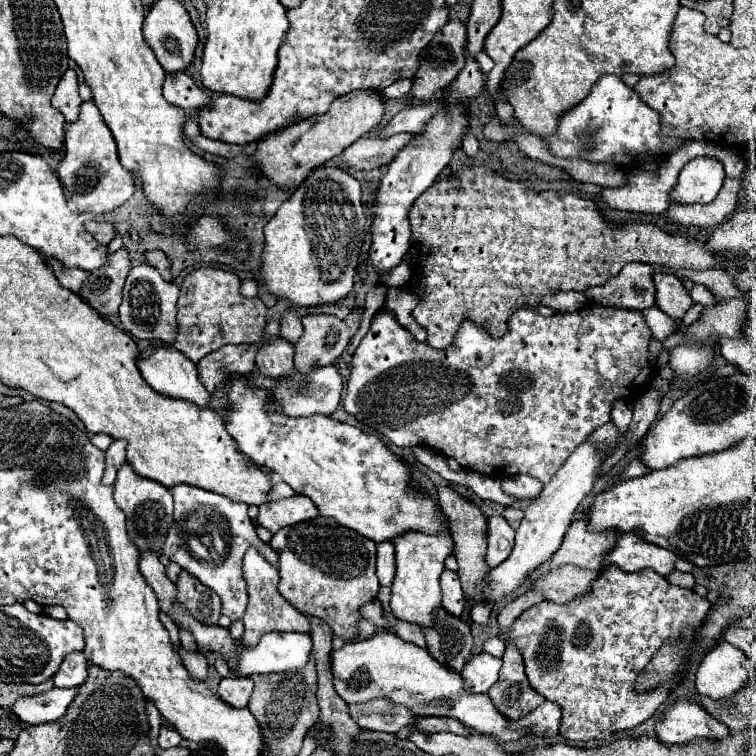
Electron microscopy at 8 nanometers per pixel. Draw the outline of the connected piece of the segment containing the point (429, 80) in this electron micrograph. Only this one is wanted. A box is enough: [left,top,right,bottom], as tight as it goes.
[411,19,465,99]

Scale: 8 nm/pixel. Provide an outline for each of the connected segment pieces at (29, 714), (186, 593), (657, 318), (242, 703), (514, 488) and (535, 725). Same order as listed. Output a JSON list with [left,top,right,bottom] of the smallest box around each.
[[13,687,77,725],[177,571,219,625],[643,307,675,339],[219,677,253,707],[501,475,543,501],[517,701,561,737]]

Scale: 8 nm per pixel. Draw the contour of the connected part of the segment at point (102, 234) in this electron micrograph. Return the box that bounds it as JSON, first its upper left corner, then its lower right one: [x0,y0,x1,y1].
[85,219,115,245]

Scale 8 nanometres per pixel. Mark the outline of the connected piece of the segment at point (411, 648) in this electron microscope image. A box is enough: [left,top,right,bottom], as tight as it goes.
[331,631,531,741]

